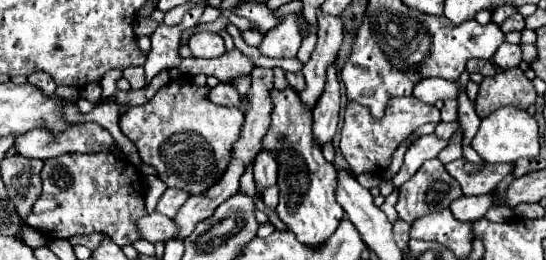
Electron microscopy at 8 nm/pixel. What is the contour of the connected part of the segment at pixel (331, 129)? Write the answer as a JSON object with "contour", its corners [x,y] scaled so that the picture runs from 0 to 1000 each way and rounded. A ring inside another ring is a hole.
{"contour":[[[612,242],[601,265],[597,342],[593,342],[582,404],[571,427],[571,450],[575,450],[571,504],[575,504],[579,558],[590,565],[593,550],[612,535],[615,481],[619,481],[619,419],[623,419],[623,327],[619,327],[615,242]]]}

